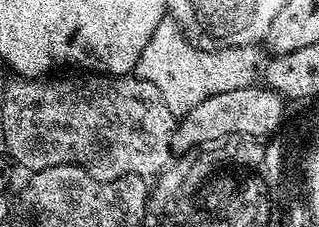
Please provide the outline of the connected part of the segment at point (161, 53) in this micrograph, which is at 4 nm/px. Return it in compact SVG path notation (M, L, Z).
M168 16L157 24L157 32L149 36L149 44L145 44L145 52L141 52L141 60L137 60L134 73L161 92L161 100L169 104L169 112L182 116L197 108L201 100L217 96L217 92L233 92L233 88L256 85L255 73L261 70L257 51L255 46L202 50L194 46Z

